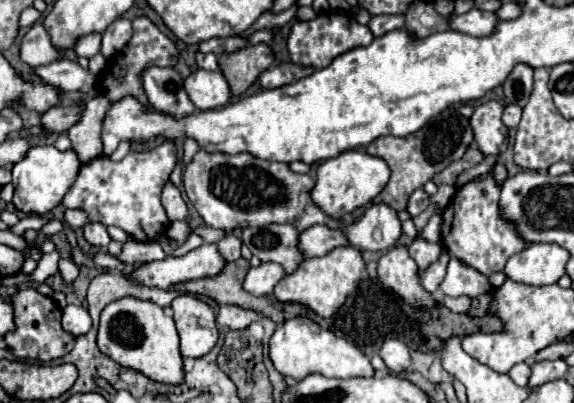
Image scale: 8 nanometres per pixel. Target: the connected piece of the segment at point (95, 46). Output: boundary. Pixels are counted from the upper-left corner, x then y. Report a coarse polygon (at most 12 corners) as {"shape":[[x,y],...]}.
{"shape":[[100,34],[78,40],[74,52],[92,58],[100,52]]}

